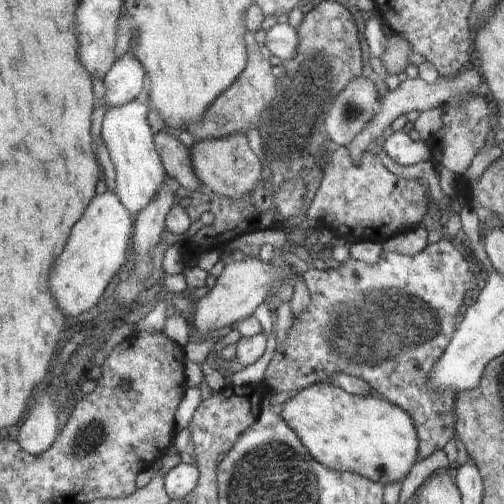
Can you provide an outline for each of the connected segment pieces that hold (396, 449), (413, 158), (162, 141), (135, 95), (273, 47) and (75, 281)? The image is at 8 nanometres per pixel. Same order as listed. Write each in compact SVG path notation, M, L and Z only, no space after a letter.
M318 382L296 392L284 404L281 417L294 430L294 434L298 434L312 458L330 470L354 472L370 482L382 482L382 486L385 486L403 480L418 461L419 442L412 418L400 406L372 395L353 395L332 383Z
M393 132L383 145L386 154L400 166L412 166L417 162L431 160L430 146L426 141L414 141L408 133Z
M166 128L153 134L153 142L165 171L175 180L175 183L192 192L204 190L194 174L189 147L184 145L180 139L166 132Z
M131 51L126 52L104 77L104 102L107 106L120 106L141 98L146 83L145 67Z
M271 22L267 26L264 44L272 52L273 56L280 58L282 64L294 58L296 48L298 48L297 28L290 23Z
M105 191L94 198L94 206L86 210L86 218L74 226L74 238L66 246L66 254L58 258L54 274L50 274L50 292L54 294L65 318L76 318L98 304L112 276L126 262L126 246L132 236L132 220L128 208L114 192Z

